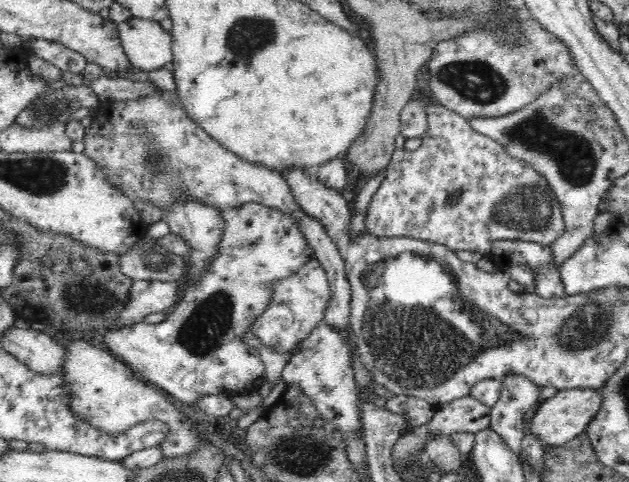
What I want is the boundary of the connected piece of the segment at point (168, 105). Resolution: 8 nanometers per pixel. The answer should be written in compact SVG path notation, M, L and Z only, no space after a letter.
M158 89L137 99L101 101L97 111L92 114L90 126L86 128L83 154L92 159L96 163L96 167L100 167L104 171L104 175L108 177L107 180L113 186L116 186L116 189L122 195L128 197L132 202L142 199L156 206L163 212L162 218L165 218L165 214L168 213L167 209L170 209L179 199L182 199L184 203L187 201L204 203L204 205L212 206L218 211L242 207L244 204L254 202L292 215L296 219L304 239L314 249L315 259L322 264L324 271L327 273L331 286L331 297L324 313L323 323L332 328L339 328L341 332L347 334L347 338L349 338L348 346L351 350L351 367L354 369L354 380L359 396L362 396L366 392L366 388L370 386L372 377L370 377L371 373L362 363L353 329L350 329L351 286L348 277L346 277L344 259L342 259L335 242L326 234L325 226L322 226L317 218L304 213L302 208L295 202L285 176L272 171L268 167L240 159L230 150L224 149L220 143L213 140L206 131L196 125L196 122L186 114L183 105L176 98L177 93Z

